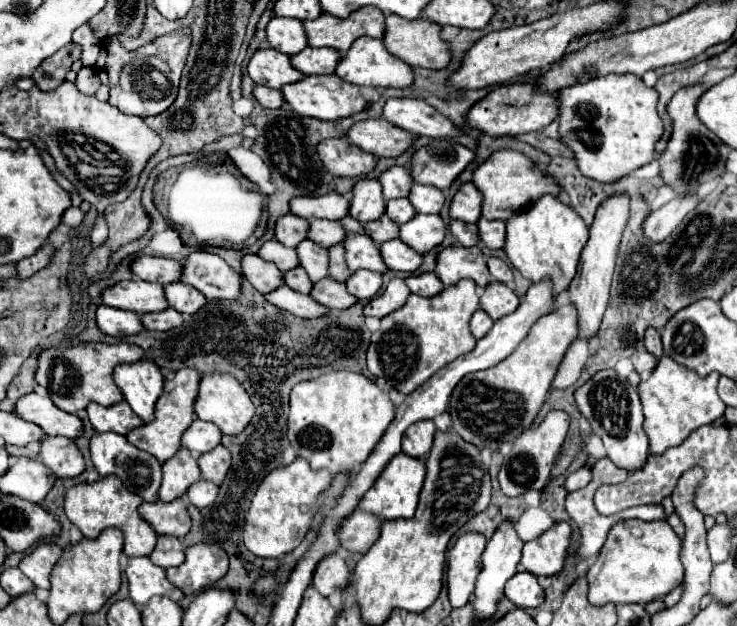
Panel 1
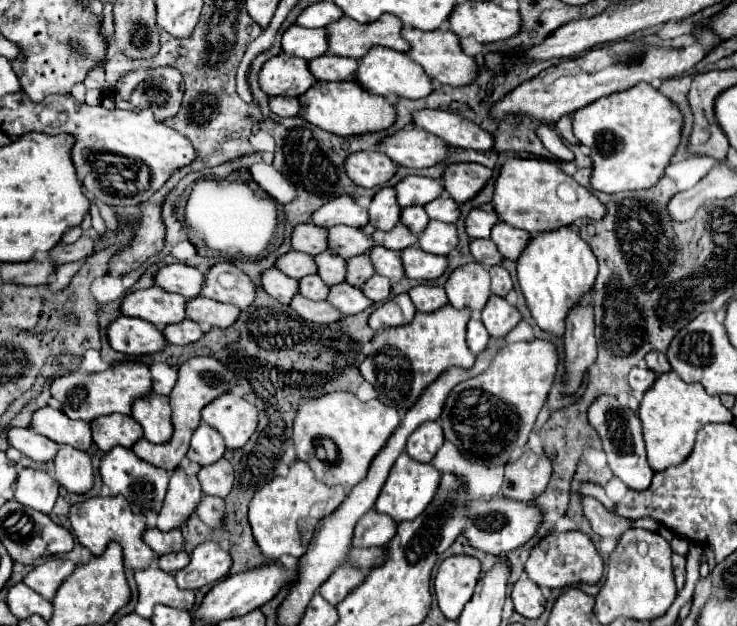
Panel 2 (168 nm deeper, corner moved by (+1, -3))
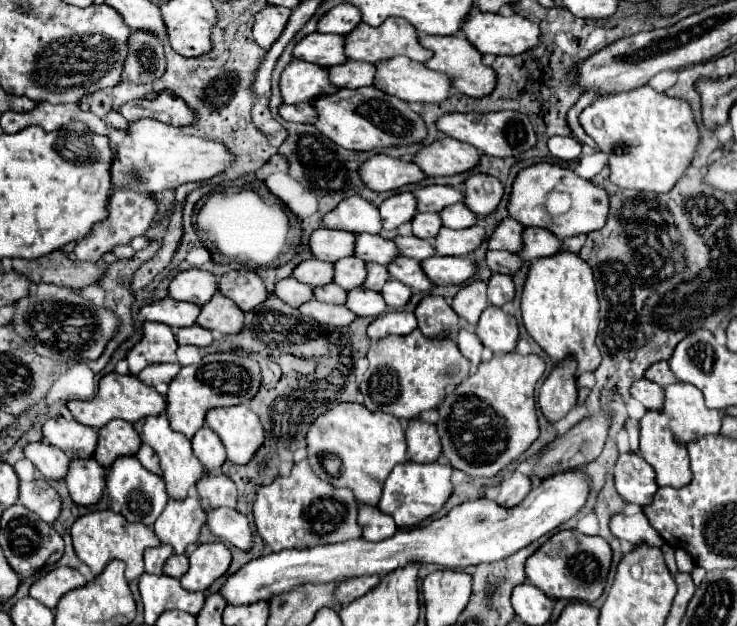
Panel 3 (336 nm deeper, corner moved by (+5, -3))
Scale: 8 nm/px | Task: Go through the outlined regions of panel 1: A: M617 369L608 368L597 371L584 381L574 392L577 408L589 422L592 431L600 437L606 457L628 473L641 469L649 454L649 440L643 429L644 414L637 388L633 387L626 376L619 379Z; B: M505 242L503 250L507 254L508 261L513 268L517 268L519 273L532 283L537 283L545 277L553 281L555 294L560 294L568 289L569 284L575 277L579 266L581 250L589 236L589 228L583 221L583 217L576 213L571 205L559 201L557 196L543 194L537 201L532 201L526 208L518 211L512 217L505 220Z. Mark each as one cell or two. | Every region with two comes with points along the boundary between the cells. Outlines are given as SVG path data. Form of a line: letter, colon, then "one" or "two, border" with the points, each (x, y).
A: one
B: one

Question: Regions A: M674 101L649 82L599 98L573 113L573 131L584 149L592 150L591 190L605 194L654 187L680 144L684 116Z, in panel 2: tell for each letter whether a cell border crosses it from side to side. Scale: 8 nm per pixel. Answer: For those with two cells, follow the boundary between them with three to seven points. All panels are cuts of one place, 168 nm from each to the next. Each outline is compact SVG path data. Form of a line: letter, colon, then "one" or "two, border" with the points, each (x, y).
A: one

